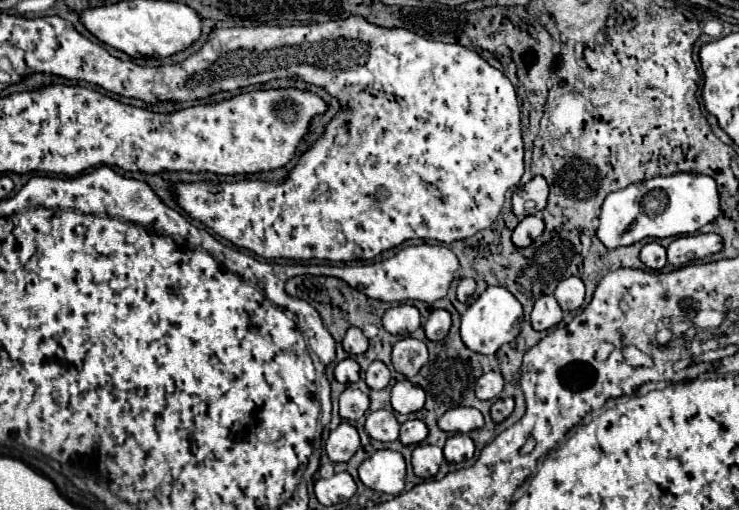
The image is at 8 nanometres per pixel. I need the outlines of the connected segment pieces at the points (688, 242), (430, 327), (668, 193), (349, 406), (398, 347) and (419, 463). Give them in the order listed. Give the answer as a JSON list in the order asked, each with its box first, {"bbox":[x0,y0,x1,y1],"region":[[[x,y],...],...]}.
[{"bbox":[666,233,722,267],"region":[[[716,233],[686,235],[686,237],[674,239],[666,251],[668,251],[668,261],[676,267],[682,267],[692,261],[700,261],[700,259],[720,253],[722,251],[722,237]]]},{"bbox":[424,311,452,341],"region":[[[432,311],[426,325],[424,325],[426,337],[430,341],[442,341],[448,335],[450,323],[452,323],[452,319],[450,319],[448,311]]]},{"bbox":[596,173,720,249],"region":[[[674,173],[668,177],[654,177],[642,183],[628,185],[604,199],[600,213],[600,227],[596,237],[606,249],[634,245],[646,237],[666,239],[694,233],[720,215],[720,199],[716,183],[708,175]]]},{"bbox":[340,387,368,421],"region":[[[346,387],[346,391],[340,395],[340,417],[348,421],[358,421],[364,417],[368,409],[368,395],[354,387]]]},{"bbox":[392,337,428,379],"region":[[[406,337],[400,339],[392,349],[392,365],[406,379],[412,379],[426,361],[428,361],[428,349],[424,341]]]},{"bbox":[412,445,444,479],"region":[[[418,445],[412,453],[412,467],[414,473],[422,479],[430,479],[438,473],[440,463],[444,461],[442,449],[434,445]]]}]

